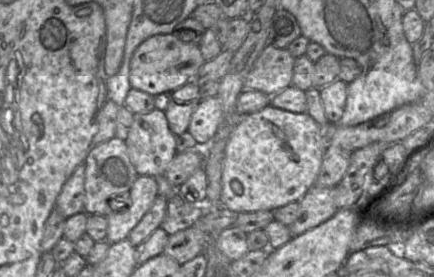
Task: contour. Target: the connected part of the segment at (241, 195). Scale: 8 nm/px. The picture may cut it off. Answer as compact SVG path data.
M267 105L260 111L241 116L234 130L232 131L225 148L222 170L222 205L232 211L245 213L260 210L275 210L294 201L298 201L300 203L300 200L303 198L303 196L315 184L316 178L321 168L324 152L324 130L307 112L293 113L276 108L272 105Z

